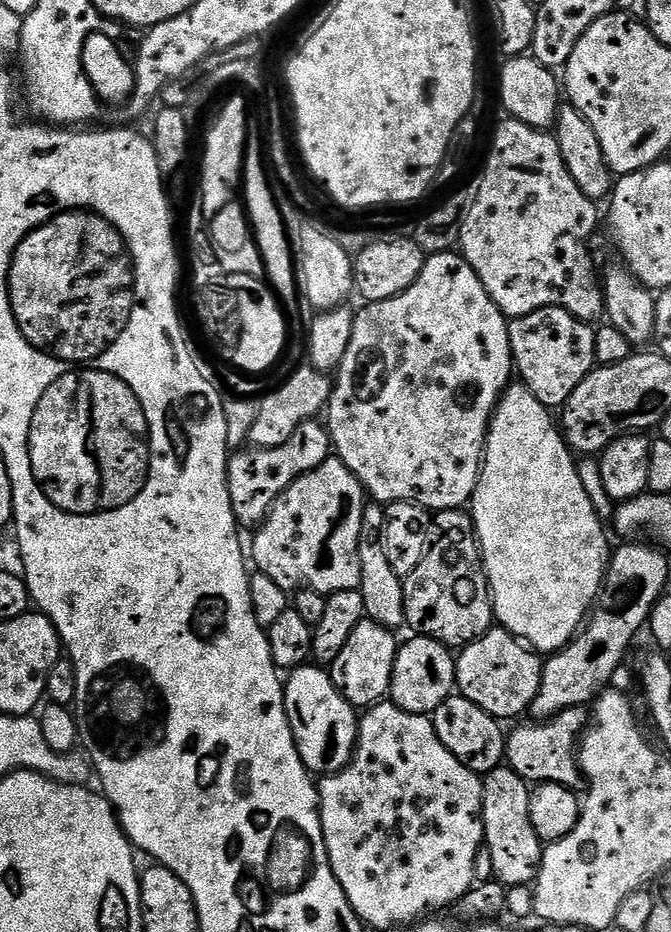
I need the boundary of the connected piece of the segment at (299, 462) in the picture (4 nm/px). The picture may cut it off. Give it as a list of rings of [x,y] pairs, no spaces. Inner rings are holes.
[[[319,419],[307,420],[277,448],[252,448],[248,452],[236,450],[228,458],[228,490],[230,502],[241,529],[255,529],[267,518],[272,503],[286,491],[298,477],[306,475],[327,460],[333,451],[332,437]]]

